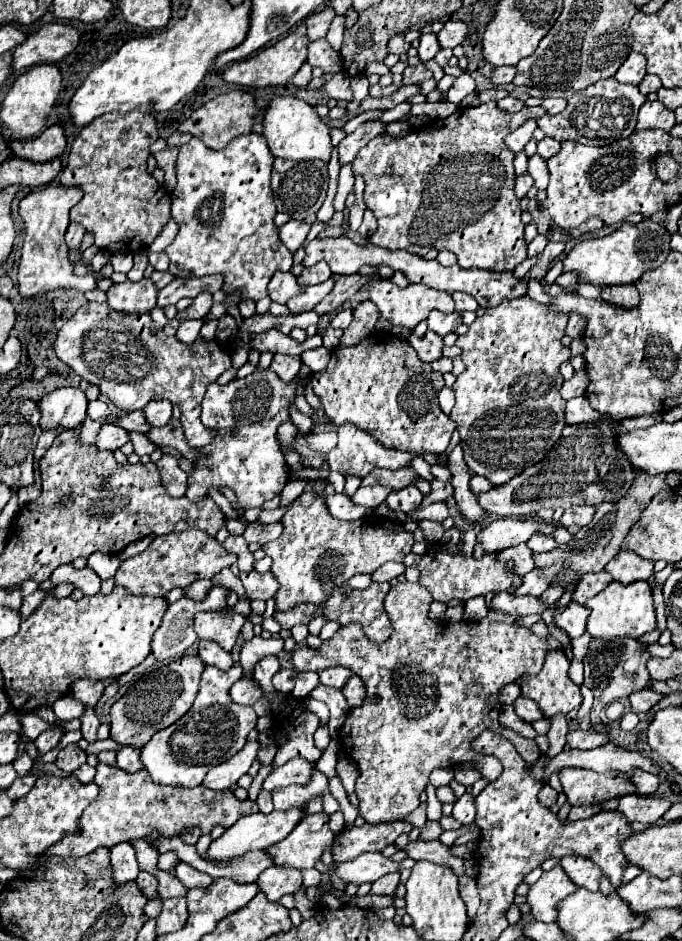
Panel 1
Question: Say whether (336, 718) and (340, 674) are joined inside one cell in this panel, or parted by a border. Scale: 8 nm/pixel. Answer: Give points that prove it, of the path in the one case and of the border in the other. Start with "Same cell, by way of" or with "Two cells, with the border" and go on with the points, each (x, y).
Two cells, with the border (319, 684), (327, 685), (329, 688), (336, 688), (341, 690)

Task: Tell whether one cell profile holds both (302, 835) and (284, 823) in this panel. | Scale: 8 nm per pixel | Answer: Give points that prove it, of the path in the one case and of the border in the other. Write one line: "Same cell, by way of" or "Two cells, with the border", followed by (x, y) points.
Two cells, with the border (265, 850), (268, 850), (270, 845), (274, 845), (274, 843), (288, 837), (305, 815)

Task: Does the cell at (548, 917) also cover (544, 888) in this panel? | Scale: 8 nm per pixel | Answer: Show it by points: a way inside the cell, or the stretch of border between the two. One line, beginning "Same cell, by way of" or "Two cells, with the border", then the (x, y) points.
Same cell, by way of (545, 903)

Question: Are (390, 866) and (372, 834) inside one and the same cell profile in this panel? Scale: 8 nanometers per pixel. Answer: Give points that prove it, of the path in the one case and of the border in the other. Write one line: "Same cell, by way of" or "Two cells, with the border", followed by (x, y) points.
Two cells, with the border (335, 864), (351, 861), (352, 859), (359, 857), (362, 853), (383, 852)

